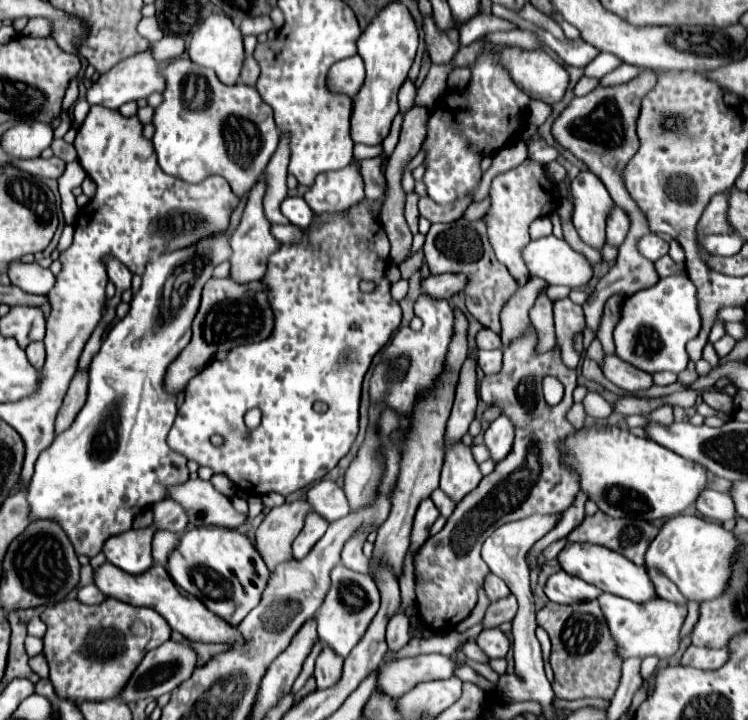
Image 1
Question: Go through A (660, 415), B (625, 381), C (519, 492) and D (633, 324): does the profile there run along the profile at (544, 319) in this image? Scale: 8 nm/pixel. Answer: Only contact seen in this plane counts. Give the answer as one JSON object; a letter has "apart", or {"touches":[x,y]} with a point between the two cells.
{"A":"apart","B":"apart","C":{"touches":[537,340]},"D":"apart"}

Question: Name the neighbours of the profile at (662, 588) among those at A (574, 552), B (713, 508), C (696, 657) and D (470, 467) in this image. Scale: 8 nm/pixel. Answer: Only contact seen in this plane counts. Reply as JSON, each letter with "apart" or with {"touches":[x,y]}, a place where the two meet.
{"A":{"touches":[650,581]},"B":"apart","C":"apart","D":"apart"}

